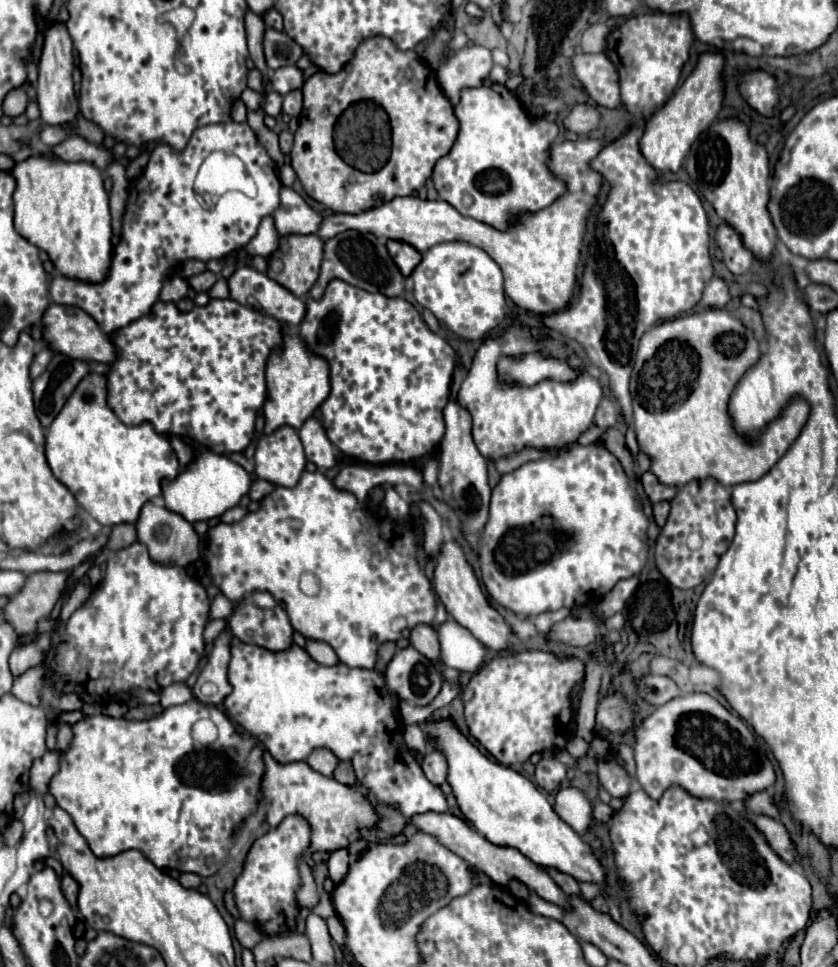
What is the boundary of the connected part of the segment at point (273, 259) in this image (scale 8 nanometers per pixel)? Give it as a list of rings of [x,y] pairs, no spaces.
[[[282,236],[278,250],[268,258],[266,274],[302,298],[318,280],[324,242],[312,236]]]

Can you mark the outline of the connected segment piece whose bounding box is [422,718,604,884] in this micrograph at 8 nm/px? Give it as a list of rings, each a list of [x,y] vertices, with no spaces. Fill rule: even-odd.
[[[442,718],[442,720],[426,720],[422,724],[422,730],[426,734],[426,742],[436,748],[438,752],[442,752],[446,756],[448,762],[448,784],[452,786],[452,792],[456,796],[456,802],[464,814],[466,820],[470,820],[476,830],[486,836],[492,844],[498,846],[512,846],[516,850],[520,850],[526,858],[530,858],[534,864],[540,866],[552,866],[558,868],[560,872],[566,872],[570,876],[574,876],[580,882],[596,882],[602,884],[604,882],[604,868],[598,860],[598,856],[590,850],[588,844],[584,844],[580,840],[580,836],[554,812],[554,808],[550,806],[550,802],[546,800],[546,796],[522,774],[514,772],[512,768],[506,768],[494,760],[490,760],[488,756],[484,756],[456,726],[456,722],[452,718]]]

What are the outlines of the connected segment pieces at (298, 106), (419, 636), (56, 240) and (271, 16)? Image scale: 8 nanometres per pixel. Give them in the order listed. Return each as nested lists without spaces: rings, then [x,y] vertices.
[[[292,90],[284,96],[284,104],[282,110],[291,117],[299,117],[302,114],[303,108],[303,95],[302,90]]]
[[[418,624],[416,628],[412,628],[410,632],[410,644],[422,652],[426,658],[430,658],[432,662],[436,662],[440,658],[440,644],[436,640],[436,632],[432,626],[428,624]]]
[[[32,156],[12,168],[16,178],[14,226],[40,250],[46,250],[56,272],[82,282],[104,282],[112,264],[112,226],[102,174],[88,162],[60,162]]]
[[[270,8],[264,16],[262,16],[262,20],[264,20],[264,24],[268,26],[268,28],[274,28],[274,30],[282,30],[282,16],[274,10],[274,8]]]

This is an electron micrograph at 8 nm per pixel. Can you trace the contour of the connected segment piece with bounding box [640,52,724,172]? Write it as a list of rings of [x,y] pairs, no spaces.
[[[704,52],[698,56],[694,70],[684,80],[684,84],[674,92],[674,96],[664,104],[664,108],[658,110],[646,122],[646,130],[640,140],[640,148],[646,160],[658,172],[680,170],[692,142],[718,116],[722,108],[722,100],[724,100],[724,56],[722,52]]]

